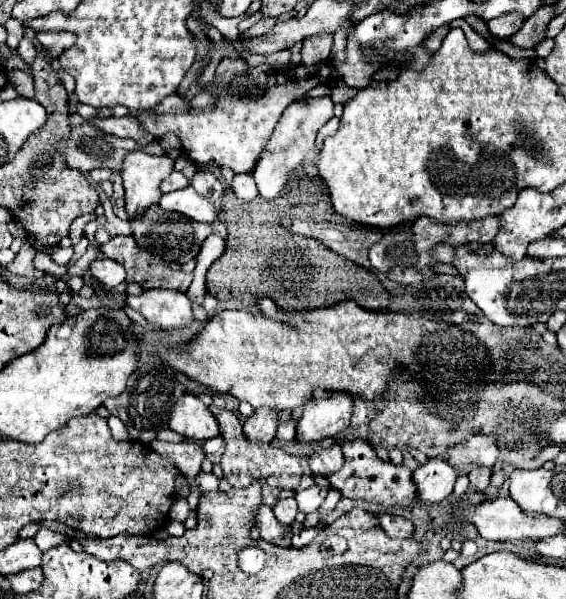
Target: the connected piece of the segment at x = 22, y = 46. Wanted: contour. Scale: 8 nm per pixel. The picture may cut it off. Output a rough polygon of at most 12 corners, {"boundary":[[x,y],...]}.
{"boundary":[[25,37],[19,43],[17,53],[25,63],[35,61],[35,45]]}

